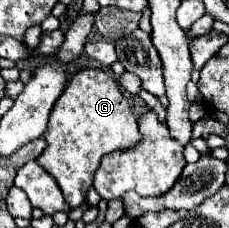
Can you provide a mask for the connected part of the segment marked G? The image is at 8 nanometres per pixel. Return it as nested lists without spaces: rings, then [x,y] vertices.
[[[86,68],[70,78],[64,94],[54,104],[44,140],[48,142],[48,148],[38,156],[38,162],[56,178],[66,202],[76,208],[84,204],[102,156],[112,150],[136,146],[140,142],[140,132],[136,116],[110,72]]]

